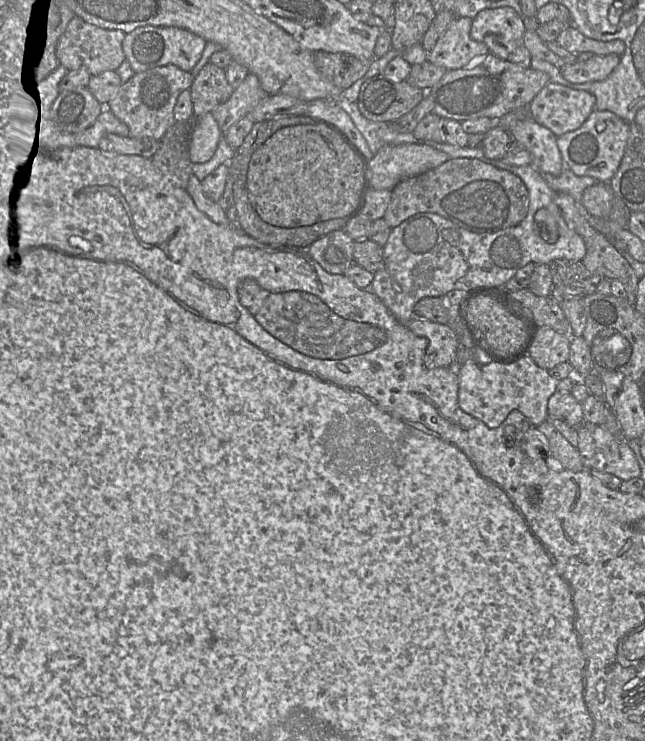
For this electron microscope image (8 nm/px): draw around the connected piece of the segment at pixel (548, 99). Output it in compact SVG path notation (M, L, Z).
M549 82L528 105L530 116L555 136L578 129L595 110L593 94Z

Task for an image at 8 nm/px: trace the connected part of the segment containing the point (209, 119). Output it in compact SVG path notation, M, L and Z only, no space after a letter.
M212 113L193 119L189 139L189 154L192 164L209 161L223 138L218 123Z

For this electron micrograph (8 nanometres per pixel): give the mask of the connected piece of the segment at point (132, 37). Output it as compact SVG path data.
M143 26L125 35L123 51L135 74L156 67L173 64L181 70L191 72L206 47L207 41L186 29L177 27Z

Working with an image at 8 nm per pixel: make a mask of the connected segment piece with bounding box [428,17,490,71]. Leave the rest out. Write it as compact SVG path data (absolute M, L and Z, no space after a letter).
M468 17L455 18L428 54L428 60L447 71L480 62L490 52L483 42L472 39L471 25L472 19Z

